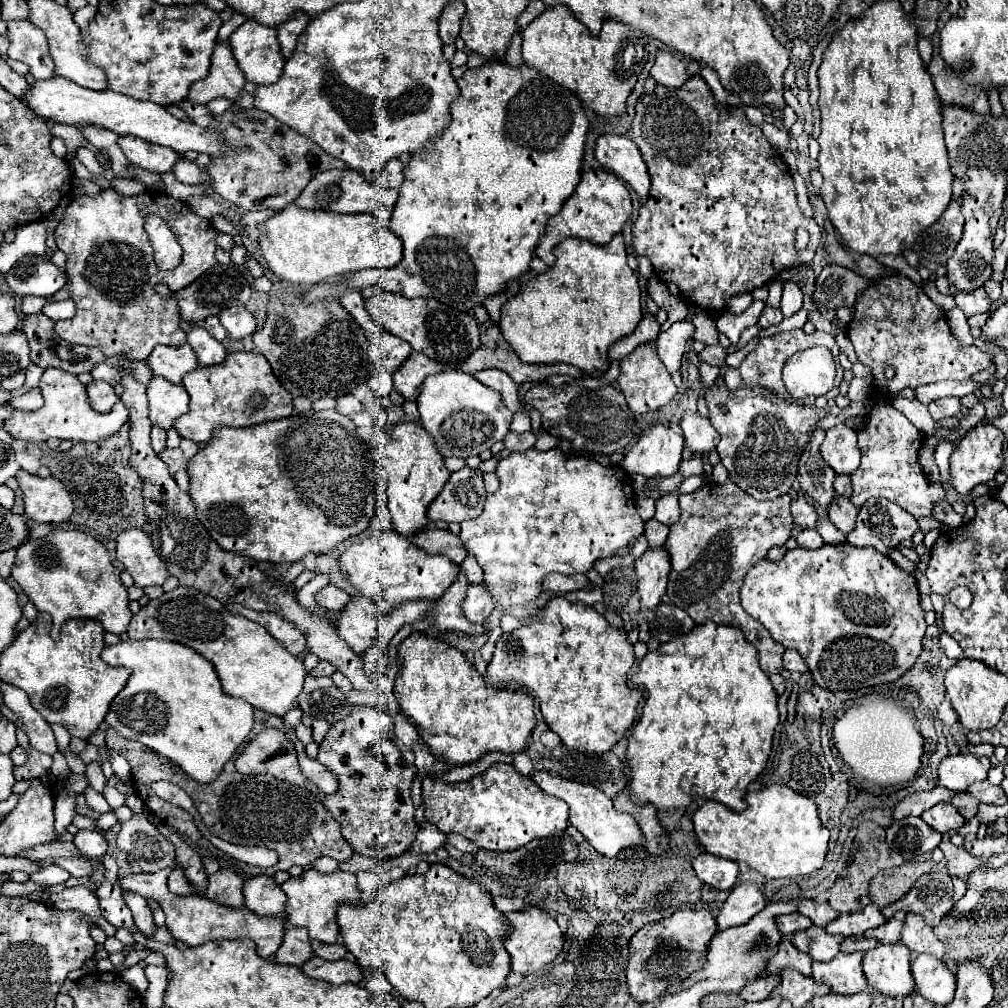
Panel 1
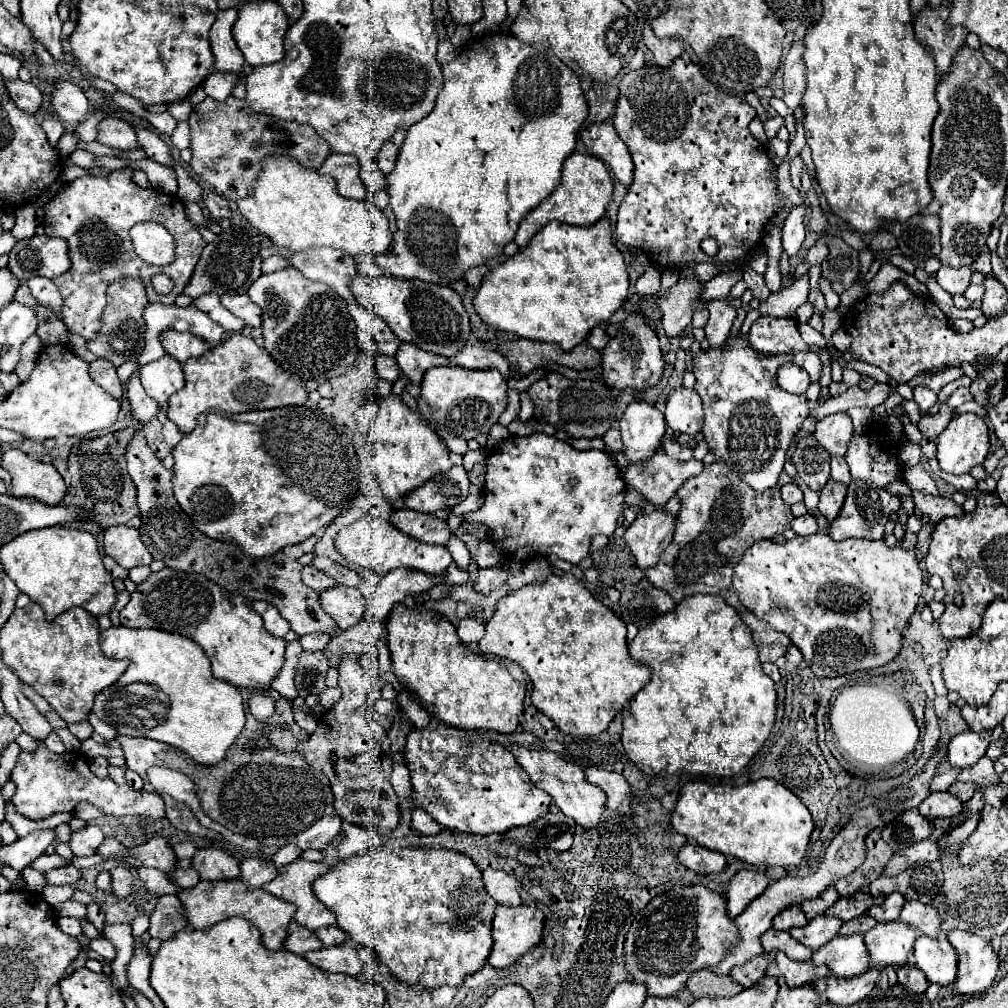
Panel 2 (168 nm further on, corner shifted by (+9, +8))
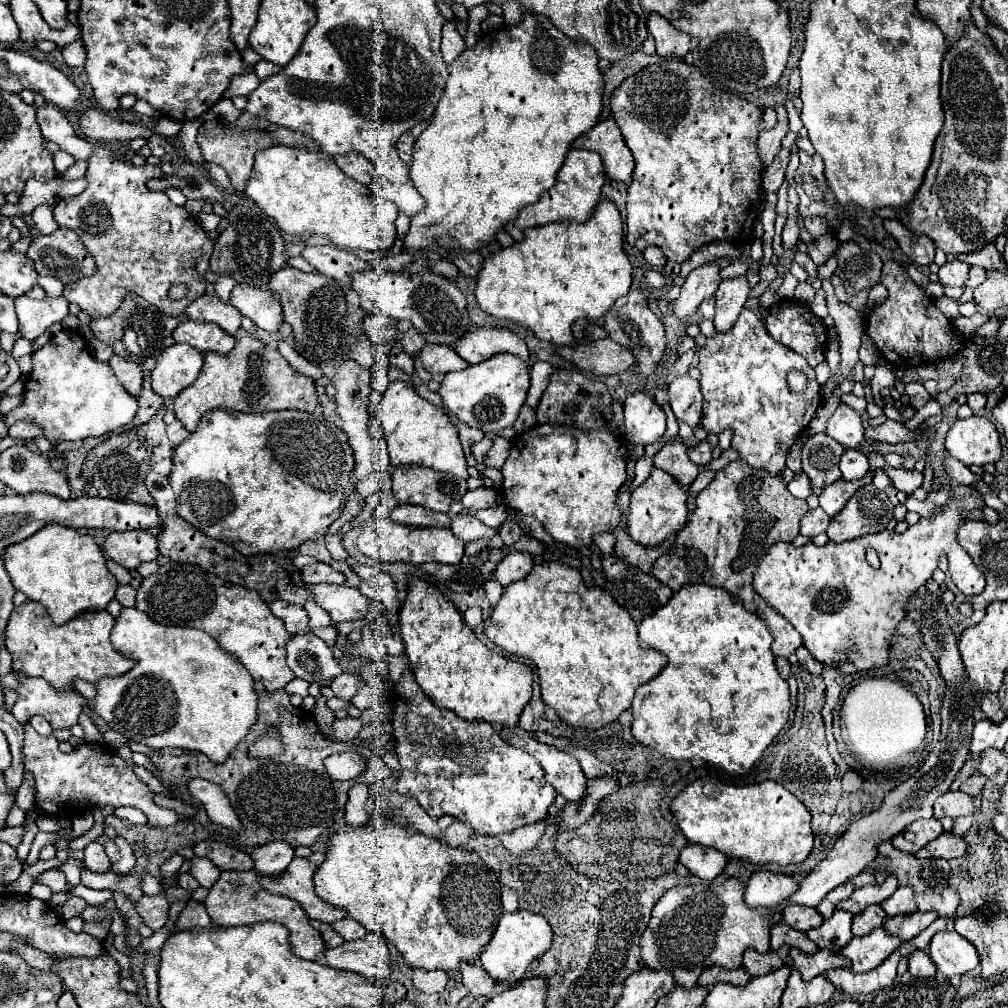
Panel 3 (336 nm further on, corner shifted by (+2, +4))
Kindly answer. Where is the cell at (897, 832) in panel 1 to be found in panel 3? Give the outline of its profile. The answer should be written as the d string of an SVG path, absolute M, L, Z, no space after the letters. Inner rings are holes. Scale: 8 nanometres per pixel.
M919 819L907 825L899 835L891 839L891 843L903 853L917 853L929 841L937 839L943 833L943 827L937 819Z

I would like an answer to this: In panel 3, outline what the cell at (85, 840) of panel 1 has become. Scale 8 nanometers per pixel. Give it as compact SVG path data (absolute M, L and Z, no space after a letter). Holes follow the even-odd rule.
M99 841L89 843L83 853L85 853L83 861L85 861L85 867L87 867L89 871L95 871L95 873L105 873L105 871L109 871L109 859L107 859L105 849L103 849L103 845L101 845Z

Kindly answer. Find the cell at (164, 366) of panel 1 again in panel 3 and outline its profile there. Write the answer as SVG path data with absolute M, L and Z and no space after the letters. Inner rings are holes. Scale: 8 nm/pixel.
M183 321L173 331L173 339L175 343L187 343L201 353L215 351L219 355L227 355L235 345L235 339L227 335L223 329L215 327L215 323Z

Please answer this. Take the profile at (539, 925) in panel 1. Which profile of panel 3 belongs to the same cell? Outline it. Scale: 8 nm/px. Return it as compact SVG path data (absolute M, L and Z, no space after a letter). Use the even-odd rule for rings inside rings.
M531 911L505 913L501 917L499 925L497 925L497 931L495 931L493 939L489 941L489 945L485 947L485 951L483 951L483 955L479 959L481 959L481 965L485 967L485 971L493 979L513 985L525 975L531 961L541 957L551 947L551 939L553 939L551 925L547 923L545 917L535 915Z

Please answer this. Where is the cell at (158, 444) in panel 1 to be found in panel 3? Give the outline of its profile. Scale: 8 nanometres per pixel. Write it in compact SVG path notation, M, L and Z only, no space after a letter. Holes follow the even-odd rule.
M199 297L197 301L193 301L183 315L189 321L197 321L197 323L215 323L219 325L223 331L227 331L231 337L237 335L239 325L241 325L241 313L233 307L233 305L225 305L215 297Z

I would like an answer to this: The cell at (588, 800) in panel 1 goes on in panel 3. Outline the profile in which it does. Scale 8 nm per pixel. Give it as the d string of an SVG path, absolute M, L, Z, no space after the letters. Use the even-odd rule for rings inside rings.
M519 725L517 727L503 727L501 737L515 747L521 747L529 755L537 759L537 763L545 771L545 781L555 787L559 795L563 795L571 803L579 803L587 797L587 779L581 771L581 765L575 757L537 743L529 731L523 731Z

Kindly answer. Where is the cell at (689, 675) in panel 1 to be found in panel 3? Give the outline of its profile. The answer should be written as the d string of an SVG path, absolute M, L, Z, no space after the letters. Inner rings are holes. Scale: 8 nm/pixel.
M683 585L667 605L639 625L639 643L667 655L669 663L635 693L631 705L633 737L641 745L675 761L703 759L725 769L729 775L745 775L785 727L791 709L789 685L775 669L771 633L765 623L747 613L739 599L733 599L733 595L727 595L719 587Z

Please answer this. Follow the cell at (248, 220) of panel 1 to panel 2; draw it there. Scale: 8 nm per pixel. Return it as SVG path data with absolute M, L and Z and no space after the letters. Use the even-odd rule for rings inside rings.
M204 189L202 191L202 199L204 199L208 211L212 213L212 217L230 217L232 215L228 201L224 197L220 197L218 193L214 193L210 189Z

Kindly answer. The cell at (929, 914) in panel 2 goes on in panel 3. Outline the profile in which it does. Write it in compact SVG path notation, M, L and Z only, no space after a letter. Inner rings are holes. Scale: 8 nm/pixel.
M947 887L941 893L923 893L915 897L917 897L917 907L921 913L935 911L939 917L955 919L955 911L959 907L959 895L953 889Z

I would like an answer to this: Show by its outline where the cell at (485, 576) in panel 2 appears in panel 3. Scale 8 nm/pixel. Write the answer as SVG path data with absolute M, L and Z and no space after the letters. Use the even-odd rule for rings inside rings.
M509 553L495 569L493 579L501 583L501 587L507 587L515 581L525 579L533 569L533 557L527 553Z

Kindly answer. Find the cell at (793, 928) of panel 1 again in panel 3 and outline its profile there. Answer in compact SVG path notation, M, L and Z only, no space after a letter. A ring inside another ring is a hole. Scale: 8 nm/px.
M789 905L783 909L783 923L797 931L809 931L823 923L823 917L817 909L803 907L803 905Z

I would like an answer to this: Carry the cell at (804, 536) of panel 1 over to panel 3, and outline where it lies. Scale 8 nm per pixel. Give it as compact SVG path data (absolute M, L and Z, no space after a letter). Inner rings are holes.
M813 509L809 511L803 519L801 519L801 535L805 537L813 537L813 535L819 535L827 529L831 517L825 515L825 511L821 509Z

